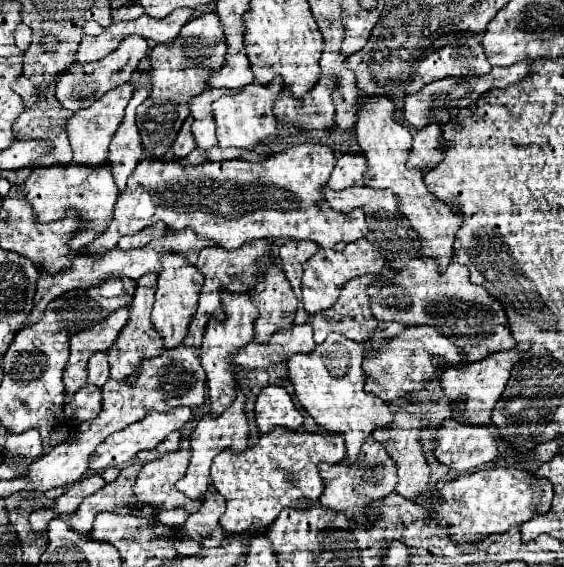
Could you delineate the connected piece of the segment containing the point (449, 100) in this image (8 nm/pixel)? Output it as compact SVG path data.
M530 60L526 62L518 62L516 66L508 66L508 68L492 68L492 72L488 72L486 76L460 76L460 78L442 78L436 82L426 84L422 90L408 94L404 98L404 106L402 106L402 120L408 122L410 126L414 126L416 130L422 130L424 126L436 122L436 124L446 124L448 120L452 120L452 116L458 114L460 108L464 106L472 106L478 102L478 98L492 90L492 88L508 88L510 84L522 80L530 70Z

